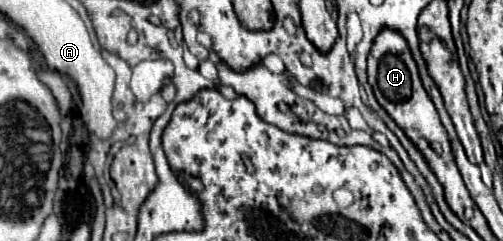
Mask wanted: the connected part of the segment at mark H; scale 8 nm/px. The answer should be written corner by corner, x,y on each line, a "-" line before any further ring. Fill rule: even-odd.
384,29
376,37
372,51
368,55
368,83
374,87
374,95
376,95
378,103
388,111
388,115
396,121
396,125
406,133
406,137
424,155
428,167
434,171
440,185
444,187
446,203
450,205
450,209
464,223
468,223
476,203
472,201
472,197
470,197
470,193
462,181
462,175
456,167
456,161
454,161
454,155
450,149
448,133
440,123
440,117
436,113
434,103
430,101
428,93
422,87
422,81
418,77
418,69
416,69
416,63
412,59
412,53
410,53
410,49
408,49
408,45
400,33

